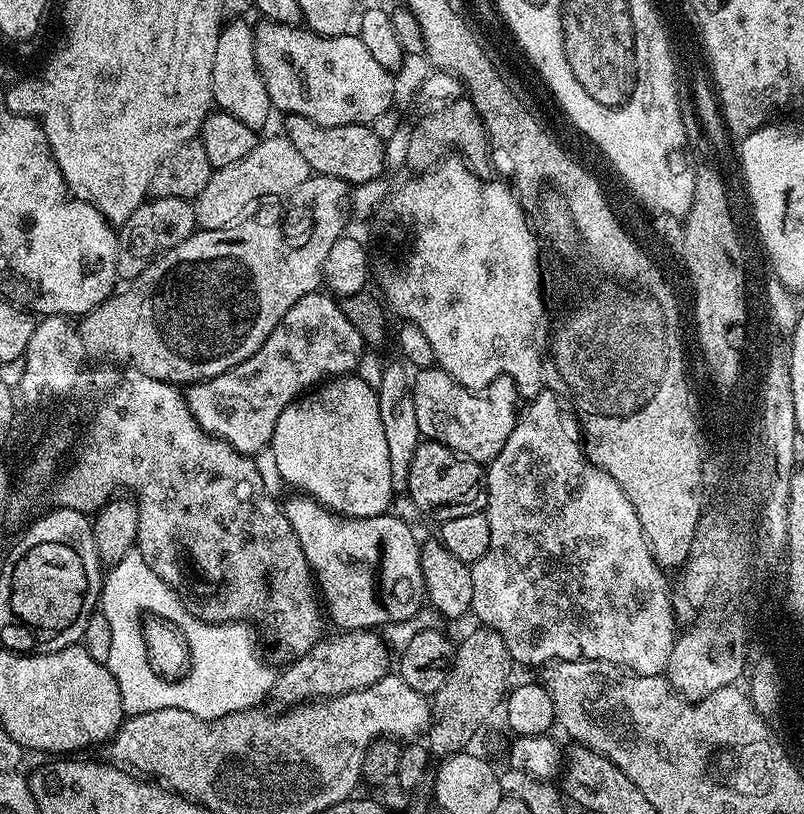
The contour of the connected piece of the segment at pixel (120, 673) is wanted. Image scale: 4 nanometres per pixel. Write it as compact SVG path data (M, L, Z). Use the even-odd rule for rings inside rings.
M139 550L128 552L126 558L122 558L122 562L111 565L103 577L98 608L103 612L106 622L110 622L110 630L119 633L121 631L120 616L128 616L128 636L117 634L110 642L110 658L107 663L108 668L112 671L112 677L122 681L124 693L122 706L125 713L128 716L137 716L138 714L146 714L150 710L173 708L174 710L186 710L203 720L217 720L226 714L245 712L248 708L257 707L261 703L260 699L267 692L269 695L275 689L277 673L272 672L271 666L260 657L260 652L256 649L256 636L252 633L255 631L247 623L233 622L215 625L199 620L195 616L192 620L188 620L188 624L192 624L192 629L196 632L194 634L191 676L178 685L171 682L161 683L161 679L150 670L149 664L146 663L148 659L146 642L140 635L138 627L138 613L140 608L146 606L156 606L159 612L174 611L174 605L180 601L172 600L175 592L177 592L175 588L170 587L162 578L158 578L158 574L154 574L154 570Z

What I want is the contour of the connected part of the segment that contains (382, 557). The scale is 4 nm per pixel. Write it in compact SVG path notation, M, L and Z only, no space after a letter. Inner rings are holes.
M307 494L292 495L296 496L288 501L285 499L282 507L290 526L294 526L294 534L298 534L298 542L302 542L302 550L312 568L327 619L331 623L333 620L340 630L380 630L383 624L397 626L415 621L420 607L425 607L426 591L420 561L422 544L419 539L416 541L411 526L402 517L393 514L357 520L341 518L337 512L323 508Z

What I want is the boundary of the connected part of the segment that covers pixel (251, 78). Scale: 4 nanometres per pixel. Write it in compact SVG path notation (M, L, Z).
M232 18L220 29L218 54L214 56L212 98L219 111L229 112L238 118L238 122L246 122L246 126L260 130L274 116L274 109L260 67L256 64L256 34L248 22L244 18Z

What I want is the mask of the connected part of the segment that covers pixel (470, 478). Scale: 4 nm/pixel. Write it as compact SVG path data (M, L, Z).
M425 439L414 450L414 458L410 462L408 471L407 495L412 495L412 500L428 516L433 516L436 522L443 522L450 518L462 518L465 514L484 512L488 503L488 477L481 461L471 460L463 456L450 446L439 444L436 440Z

